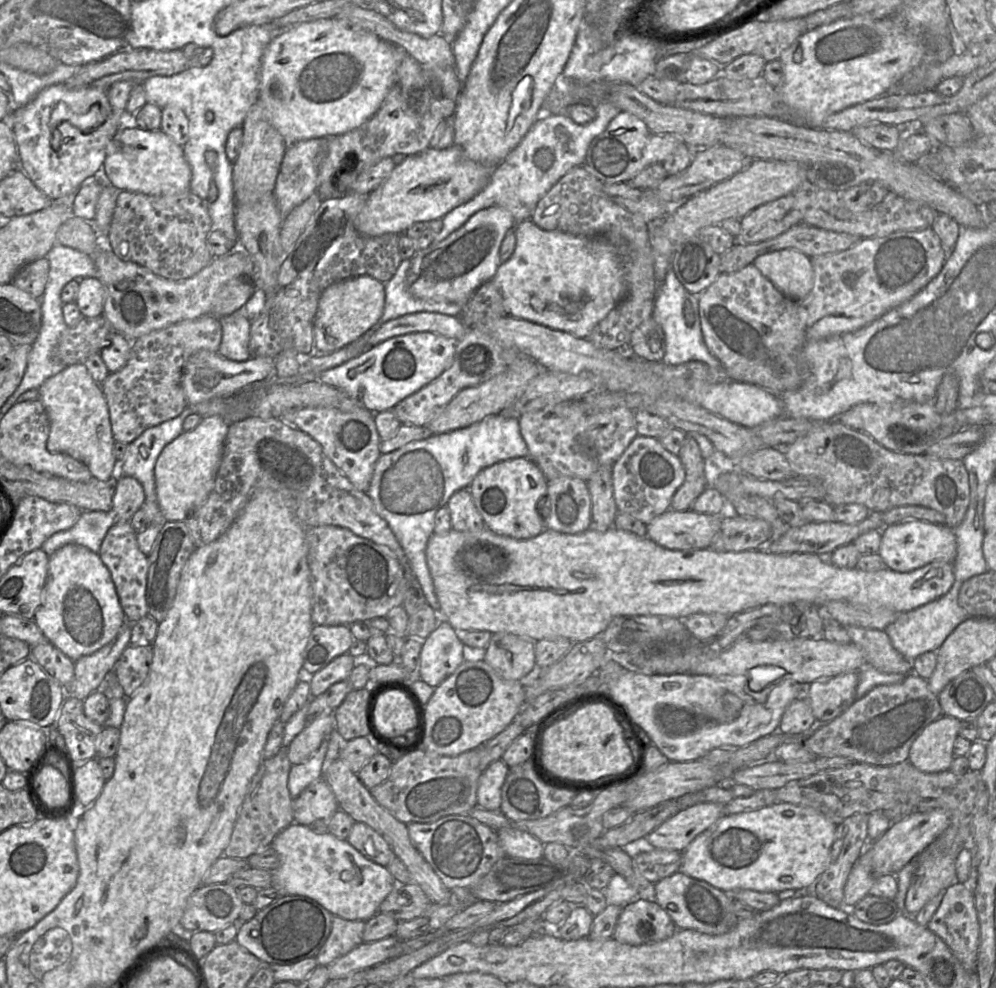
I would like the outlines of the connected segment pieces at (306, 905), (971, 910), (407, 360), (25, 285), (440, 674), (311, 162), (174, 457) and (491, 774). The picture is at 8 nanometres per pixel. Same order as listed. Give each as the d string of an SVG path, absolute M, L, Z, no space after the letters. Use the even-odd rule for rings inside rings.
M283 895L258 910L249 921L238 922L235 940L259 958L263 964L292 964L316 957L331 932L333 916L308 896Z
M955 882L944 891L941 903L927 928L945 942L966 970L977 972L980 926L974 895L968 884Z
M416 332L392 337L376 346L368 348L361 355L319 374L317 381L333 386L372 411L378 413L393 409L401 400L407 398L430 383L453 363L456 341L433 332Z
M42 257L22 266L11 283L35 299L40 299L45 291L49 269L47 257Z
M441 620L425 639L420 653L418 677L437 687L464 661L464 643L447 621Z
M311 138L287 145L273 190L282 219L316 192L318 166L325 148L326 139L323 138Z
M205 417L193 430L182 432L163 448L154 476L158 505L166 521L184 521L206 501L214 488L227 431L228 423L222 417Z
M501 759L492 762L482 773L478 781L477 806L490 810L500 810L502 786L509 767Z

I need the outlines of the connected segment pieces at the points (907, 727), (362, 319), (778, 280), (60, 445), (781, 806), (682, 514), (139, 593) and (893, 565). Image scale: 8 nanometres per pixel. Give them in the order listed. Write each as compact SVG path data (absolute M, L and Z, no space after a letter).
M913 671L903 681L879 685L807 737L802 745L814 756L841 756L852 762L889 766L908 760L910 747L924 728L943 715L938 696Z
M356 276L329 285L320 294L313 321L315 353L329 354L356 341L378 322L384 304L384 283L371 276Z
M793 248L761 254L752 263L782 294L791 299L805 298L813 287L811 257Z
M83 363L65 367L48 378L38 388L39 400L50 422L47 449L52 453L65 453L83 462L92 477L107 481L118 475L117 460L113 455L115 440L112 435L109 410L104 394Z
M777 802L750 812L723 815L698 835L682 852L679 872L705 881L726 893L737 890L779 893L783 890L807 891L827 869L837 825L813 808Z
M669 508L647 524L647 536L672 550L709 548L720 529L721 520L722 515Z
M117 521L109 529L99 555L111 573L126 620L136 623L141 618L148 616L146 603L148 556L139 549L137 532L131 526L130 521Z
M920 520L902 521L881 529L882 538L878 551L887 567L897 572L910 572L932 562L953 563L956 553L954 530L944 524Z

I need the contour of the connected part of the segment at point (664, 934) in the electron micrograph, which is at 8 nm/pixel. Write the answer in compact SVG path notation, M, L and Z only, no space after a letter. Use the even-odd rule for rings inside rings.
M636 899L623 907L612 938L638 946L666 940L676 931L673 920L655 900Z

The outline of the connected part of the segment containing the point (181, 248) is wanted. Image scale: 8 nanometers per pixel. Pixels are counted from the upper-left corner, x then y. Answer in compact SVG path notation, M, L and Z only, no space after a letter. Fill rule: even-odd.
M120 191L106 235L110 248L121 260L137 263L160 277L173 281L192 277L213 259L206 243L212 230L207 205L208 201L191 191L177 195Z

